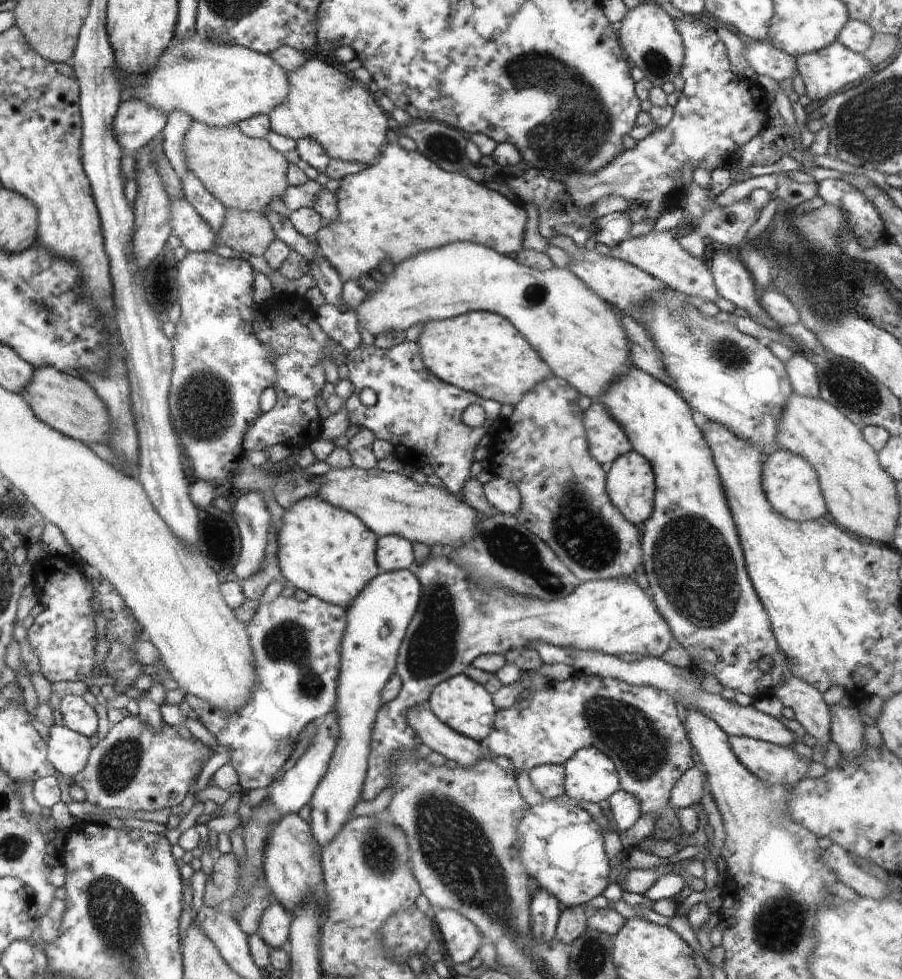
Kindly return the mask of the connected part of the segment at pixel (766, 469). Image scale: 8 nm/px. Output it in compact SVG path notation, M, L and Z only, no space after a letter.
M778 449L761 463L762 488L770 506L787 519L806 522L820 520L828 513L826 500L822 494L819 478L814 468L798 454L786 449Z

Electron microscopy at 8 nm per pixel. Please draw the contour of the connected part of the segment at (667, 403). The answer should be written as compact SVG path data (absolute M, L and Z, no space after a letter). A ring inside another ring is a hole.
M636 366L618 378L618 382L612 382L610 390L606 390L598 401L610 410L612 418L622 426L633 450L647 458L655 471L653 511L644 522L641 566L652 590L654 606L670 627L675 643L688 652L693 668L712 674L724 688L750 695L754 700L777 696L776 691L789 671L788 662L774 638L768 613L748 576L736 522L726 502L712 450L702 436L694 411L675 389ZM762 658L772 660L772 670L760 670L758 664Z

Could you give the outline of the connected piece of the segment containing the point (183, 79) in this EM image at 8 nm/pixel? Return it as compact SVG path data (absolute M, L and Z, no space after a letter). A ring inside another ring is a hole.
M198 35L182 40L173 38L166 52L158 58L154 70L150 70L150 78L140 86L124 76L120 68L115 70L123 99L142 100L166 116L180 110L196 122L220 128L237 125L253 116L270 114L290 92L288 72L278 66L271 55L238 45L224 46ZM127 94L130 94L130 99Z

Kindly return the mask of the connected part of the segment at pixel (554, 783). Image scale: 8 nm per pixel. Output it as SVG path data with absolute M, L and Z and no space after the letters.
M540 764L534 766L529 772L532 786L544 796L545 799L558 798L564 794L565 780L564 765Z

